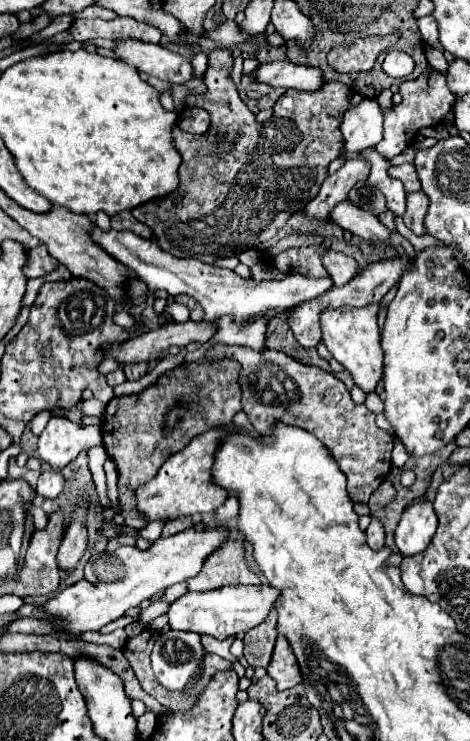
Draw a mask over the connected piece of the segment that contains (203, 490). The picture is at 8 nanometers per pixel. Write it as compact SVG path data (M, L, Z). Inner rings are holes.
M208 430L204 434L198 434L192 438L192 442L180 450L178 454L170 456L162 468L158 470L156 478L150 482L138 486L136 490L136 508L142 514L142 518L148 522L168 522L180 516L194 516L194 514L208 514L214 512L218 506L226 500L226 490L220 490L212 484L210 468L214 464L214 452L222 440L224 434L230 430Z

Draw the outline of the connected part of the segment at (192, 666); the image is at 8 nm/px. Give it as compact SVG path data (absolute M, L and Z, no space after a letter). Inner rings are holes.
M170 630L168 634L160 634L158 642L152 650L152 670L158 678L158 682L172 692L184 692L188 684L198 682L202 678L202 660L206 656L206 650L202 646L200 634L186 634L178 630Z

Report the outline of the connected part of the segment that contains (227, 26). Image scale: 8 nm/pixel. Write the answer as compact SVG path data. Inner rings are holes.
M224 20L214 32L206 32L206 36L210 36L212 40L218 40L222 46L228 46L228 44L240 44L244 42L248 36L242 34L238 30L238 24L234 20Z

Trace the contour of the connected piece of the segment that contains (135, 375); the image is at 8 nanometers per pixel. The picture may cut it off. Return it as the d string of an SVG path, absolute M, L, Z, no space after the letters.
M140 362L140 364L126 366L126 368L124 368L126 380L140 380L140 378L142 378L146 372L148 372L148 364L146 364L146 362Z

